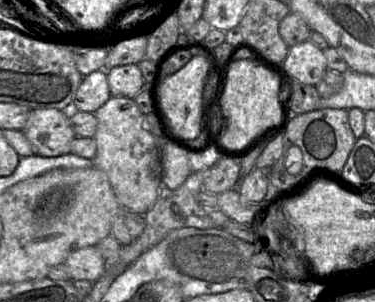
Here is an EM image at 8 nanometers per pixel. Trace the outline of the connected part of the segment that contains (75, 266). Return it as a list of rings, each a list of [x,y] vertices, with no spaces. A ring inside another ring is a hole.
[[[88,246],[70,253],[65,260],[71,280],[96,282],[105,271],[105,259],[95,246]]]

